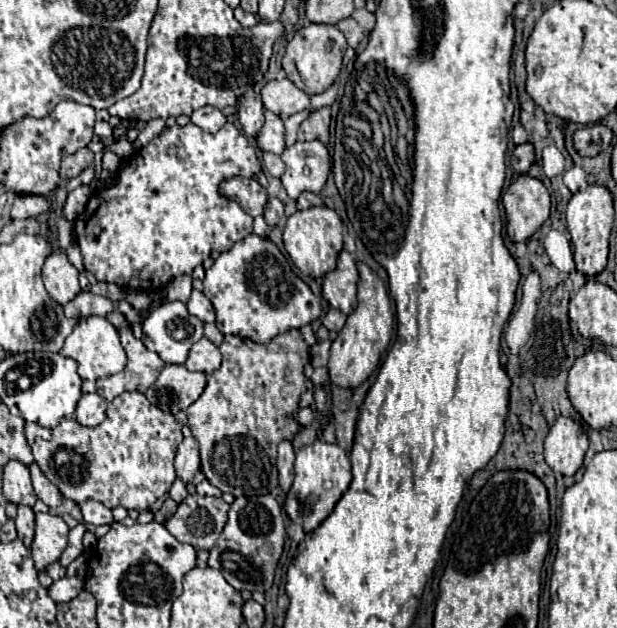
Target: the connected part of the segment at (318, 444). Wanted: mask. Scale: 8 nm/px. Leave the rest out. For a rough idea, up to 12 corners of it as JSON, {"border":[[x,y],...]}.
{"border":[[318,439],[296,453],[284,509],[308,533],[352,481],[348,453]]}

